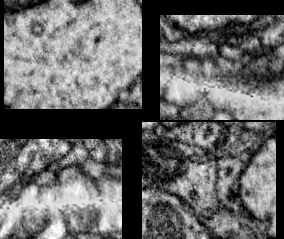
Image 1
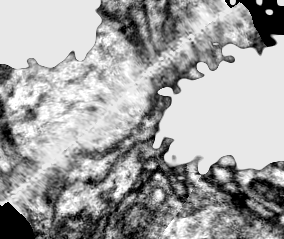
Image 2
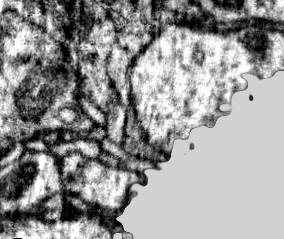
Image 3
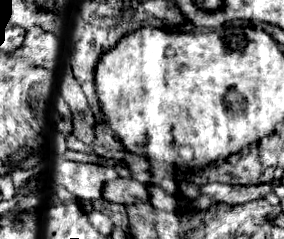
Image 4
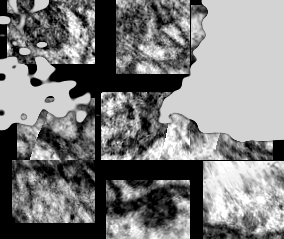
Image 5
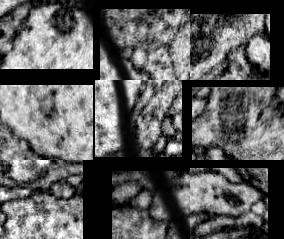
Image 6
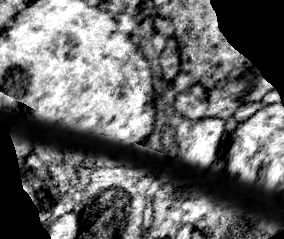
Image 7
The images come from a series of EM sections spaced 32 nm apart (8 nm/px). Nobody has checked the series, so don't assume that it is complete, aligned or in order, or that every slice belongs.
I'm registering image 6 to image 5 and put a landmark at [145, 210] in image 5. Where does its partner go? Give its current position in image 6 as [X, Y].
[73, 14]

